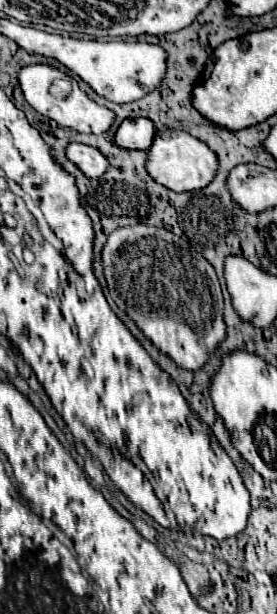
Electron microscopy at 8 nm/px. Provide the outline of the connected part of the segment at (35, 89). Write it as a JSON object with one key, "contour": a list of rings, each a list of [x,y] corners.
{"contour":[[[29,65],[29,67],[23,67],[19,71],[19,85],[21,85],[21,91],[25,95],[25,101],[41,115],[45,115],[47,119],[53,119],[57,121],[61,127],[67,127],[67,129],[75,129],[79,133],[105,133],[111,123],[113,123],[113,117],[115,113],[107,107],[99,107],[97,103],[93,103],[81,89],[77,83],[71,85],[71,91],[63,97],[63,99],[57,99],[51,95],[51,83],[59,77],[59,71],[49,67],[49,65]]]}

